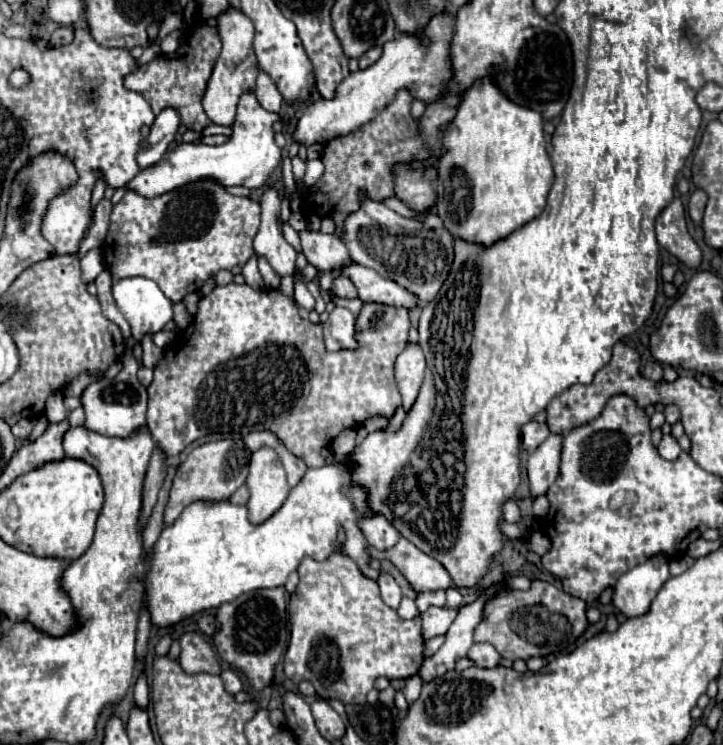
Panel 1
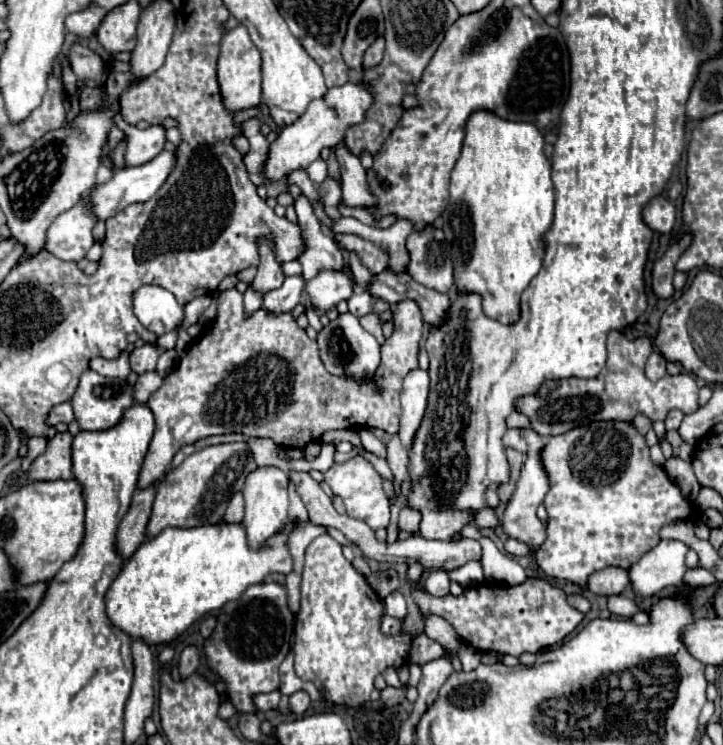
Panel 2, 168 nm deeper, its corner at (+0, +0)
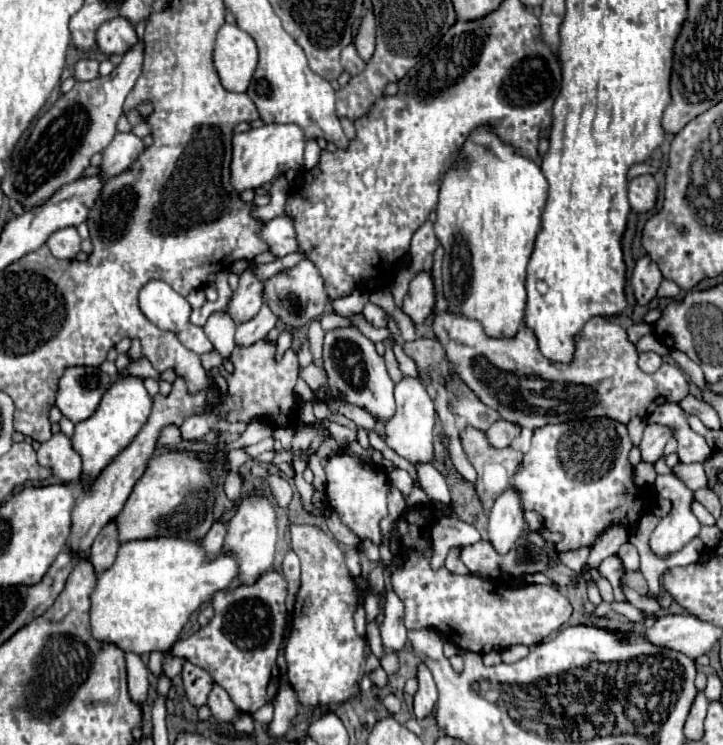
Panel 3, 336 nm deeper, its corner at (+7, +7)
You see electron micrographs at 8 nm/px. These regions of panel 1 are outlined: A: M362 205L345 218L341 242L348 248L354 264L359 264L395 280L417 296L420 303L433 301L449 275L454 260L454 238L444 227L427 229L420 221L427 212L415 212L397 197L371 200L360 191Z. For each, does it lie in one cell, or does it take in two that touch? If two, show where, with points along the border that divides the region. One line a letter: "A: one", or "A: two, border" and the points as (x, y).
A: two, border (382, 203), (396, 213), (419, 221)

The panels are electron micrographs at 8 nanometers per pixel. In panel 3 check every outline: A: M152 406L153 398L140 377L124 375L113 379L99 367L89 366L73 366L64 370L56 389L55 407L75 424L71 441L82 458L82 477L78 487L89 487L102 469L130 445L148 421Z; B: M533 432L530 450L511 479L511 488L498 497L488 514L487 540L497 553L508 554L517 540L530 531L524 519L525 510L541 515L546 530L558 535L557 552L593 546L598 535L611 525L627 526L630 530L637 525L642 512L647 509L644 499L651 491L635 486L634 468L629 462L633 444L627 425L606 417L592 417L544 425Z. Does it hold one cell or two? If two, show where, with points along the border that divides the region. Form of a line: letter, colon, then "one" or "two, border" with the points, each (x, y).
A: two, border (114, 379), (91, 414), (75, 424)
B: two, border (510, 488), (519, 496), (519, 503), (524, 510)

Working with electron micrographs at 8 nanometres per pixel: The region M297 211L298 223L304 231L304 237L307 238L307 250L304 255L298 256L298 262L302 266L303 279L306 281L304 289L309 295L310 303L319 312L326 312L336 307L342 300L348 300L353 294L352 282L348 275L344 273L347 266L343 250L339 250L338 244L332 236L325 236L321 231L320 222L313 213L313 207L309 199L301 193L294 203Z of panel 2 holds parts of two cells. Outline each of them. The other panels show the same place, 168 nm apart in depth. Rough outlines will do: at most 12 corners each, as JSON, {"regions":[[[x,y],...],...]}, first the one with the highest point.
{"regions":[[[309,199],[294,205],[307,238],[298,256],[303,279],[344,271],[347,263],[332,236],[323,234]],[[322,271],[304,289],[319,312],[353,294],[344,271]]]}

